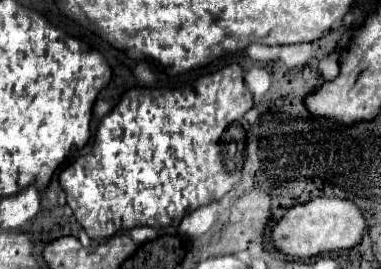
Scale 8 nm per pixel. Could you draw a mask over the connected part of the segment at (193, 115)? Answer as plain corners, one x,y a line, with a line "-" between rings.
231,63
209,77
201,77
185,91
127,91
115,109
99,123
91,153
79,157
59,173
59,183
67,193
67,205
73,209
73,215
87,235
95,241
109,239
139,225
177,227
187,213
211,203
213,199
221,199
241,179
247,141
243,117
251,107
253,95
245,87
243,69
237,63

